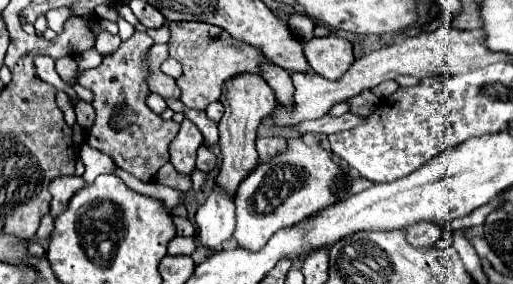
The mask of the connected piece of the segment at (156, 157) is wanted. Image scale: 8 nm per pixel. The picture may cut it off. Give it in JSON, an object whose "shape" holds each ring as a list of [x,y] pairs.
{"shape":[[[135,30],[133,36],[121,42],[121,46],[113,54],[105,56],[101,66],[85,70],[79,76],[79,84],[93,90],[95,94],[95,128],[89,130],[87,144],[111,156],[119,168],[131,172],[145,182],[163,164],[169,162],[169,144],[179,132],[179,124],[163,120],[145,104],[149,88],[145,82],[147,72],[141,60],[147,48],[151,48],[151,44],[153,40],[147,36],[147,32]]]}

